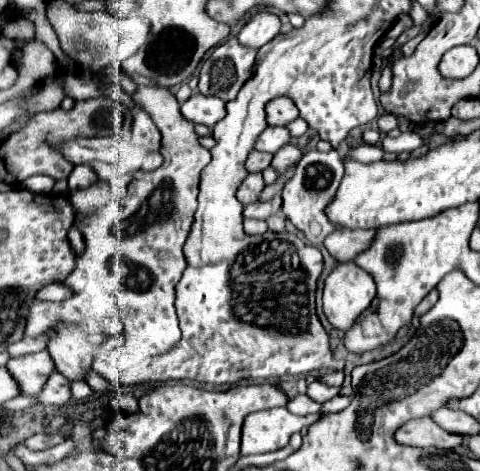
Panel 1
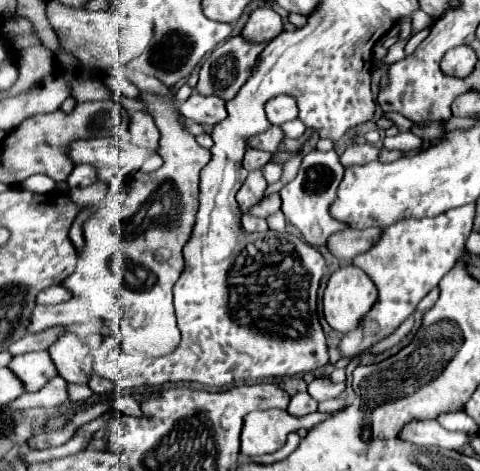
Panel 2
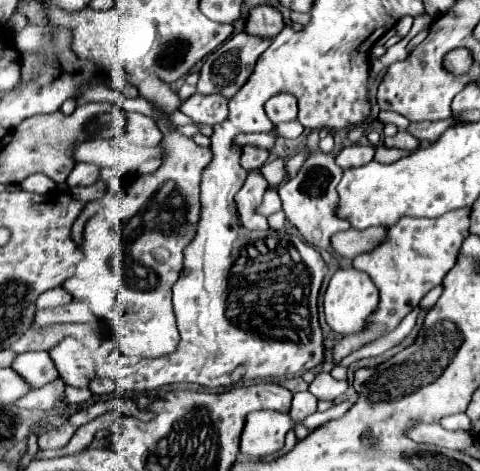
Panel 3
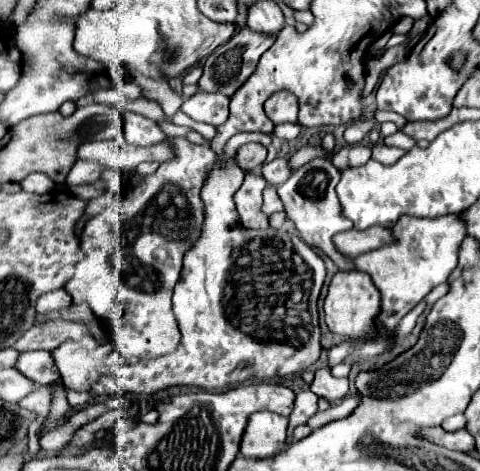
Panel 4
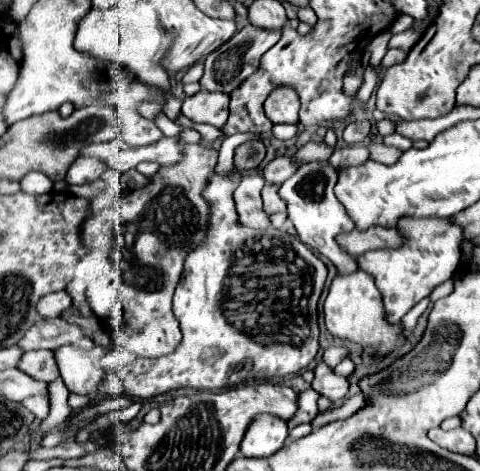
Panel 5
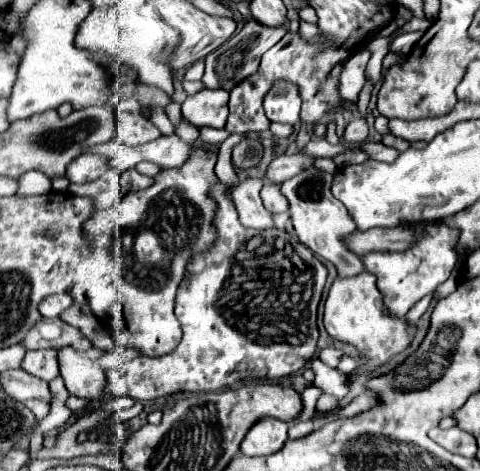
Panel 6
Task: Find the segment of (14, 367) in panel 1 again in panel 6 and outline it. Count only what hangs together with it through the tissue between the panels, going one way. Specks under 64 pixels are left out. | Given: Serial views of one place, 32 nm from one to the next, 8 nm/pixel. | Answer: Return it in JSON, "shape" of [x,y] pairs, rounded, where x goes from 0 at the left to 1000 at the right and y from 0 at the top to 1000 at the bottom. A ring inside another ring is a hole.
{"shape":[[[63,743],[46,764],[46,786],[79,798],[83,807],[113,807],[121,798],[121,747],[117,743]]]}

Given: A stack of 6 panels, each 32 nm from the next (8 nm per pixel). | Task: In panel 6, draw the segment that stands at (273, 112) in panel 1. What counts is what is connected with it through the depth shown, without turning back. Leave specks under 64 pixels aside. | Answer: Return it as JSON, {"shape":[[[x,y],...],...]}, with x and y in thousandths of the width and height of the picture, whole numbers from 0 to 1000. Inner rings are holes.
{"shape":[[[579,170],[550,208],[550,234],[563,259],[621,263],[625,259],[625,195],[613,178]]]}

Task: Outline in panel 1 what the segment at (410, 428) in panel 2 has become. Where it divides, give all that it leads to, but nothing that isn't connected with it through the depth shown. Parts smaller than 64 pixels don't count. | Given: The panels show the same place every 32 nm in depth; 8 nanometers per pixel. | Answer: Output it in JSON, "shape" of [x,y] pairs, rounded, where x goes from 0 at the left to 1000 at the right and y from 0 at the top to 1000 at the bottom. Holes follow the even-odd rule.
{"shape":[[[867,887],[850,892],[825,913],[825,934],[846,947],[863,951],[917,951],[917,955],[938,955],[950,951],[967,938],[958,921],[938,921],[921,913],[908,896],[896,887]]]}

